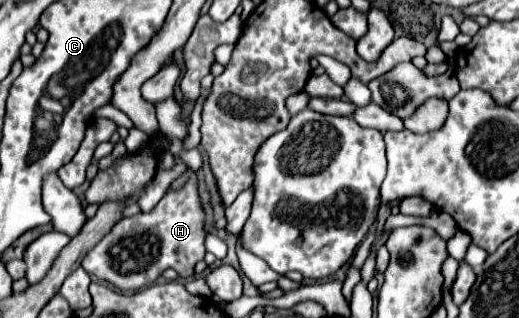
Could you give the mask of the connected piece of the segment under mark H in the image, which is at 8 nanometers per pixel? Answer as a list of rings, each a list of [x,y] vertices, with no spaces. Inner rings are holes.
[[[192,172],[182,188],[168,192],[150,212],[120,218],[84,256],[82,268],[90,276],[112,282],[122,290],[138,290],[148,286],[156,282],[166,268],[174,268],[180,278],[190,278],[194,276],[194,266],[204,260],[206,236],[206,214],[198,196],[198,174]]]

